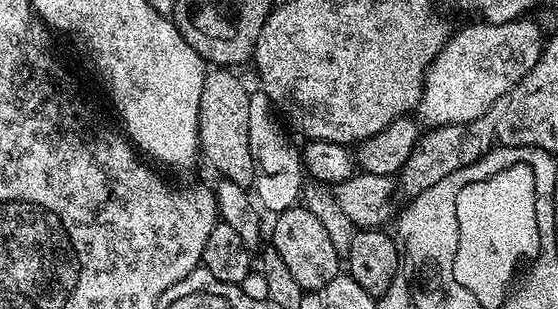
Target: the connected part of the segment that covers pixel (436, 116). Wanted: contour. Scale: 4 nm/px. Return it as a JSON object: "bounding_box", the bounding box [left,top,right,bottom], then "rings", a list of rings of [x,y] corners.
{"bounding_box":[414,17,542,128],"rings":[[[521,17],[511,23],[472,21],[476,23],[461,31],[453,30],[424,74],[424,88],[414,108],[419,122],[429,128],[469,123],[482,117],[498,97],[518,85],[534,69],[542,50],[540,31],[530,20]]]}

